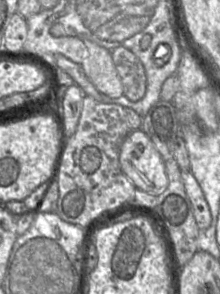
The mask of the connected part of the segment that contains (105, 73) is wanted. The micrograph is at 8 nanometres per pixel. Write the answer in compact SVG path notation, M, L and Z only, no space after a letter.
M84 40L88 55L81 63L82 68L96 89L109 97L123 95L123 84L112 59L111 50Z

